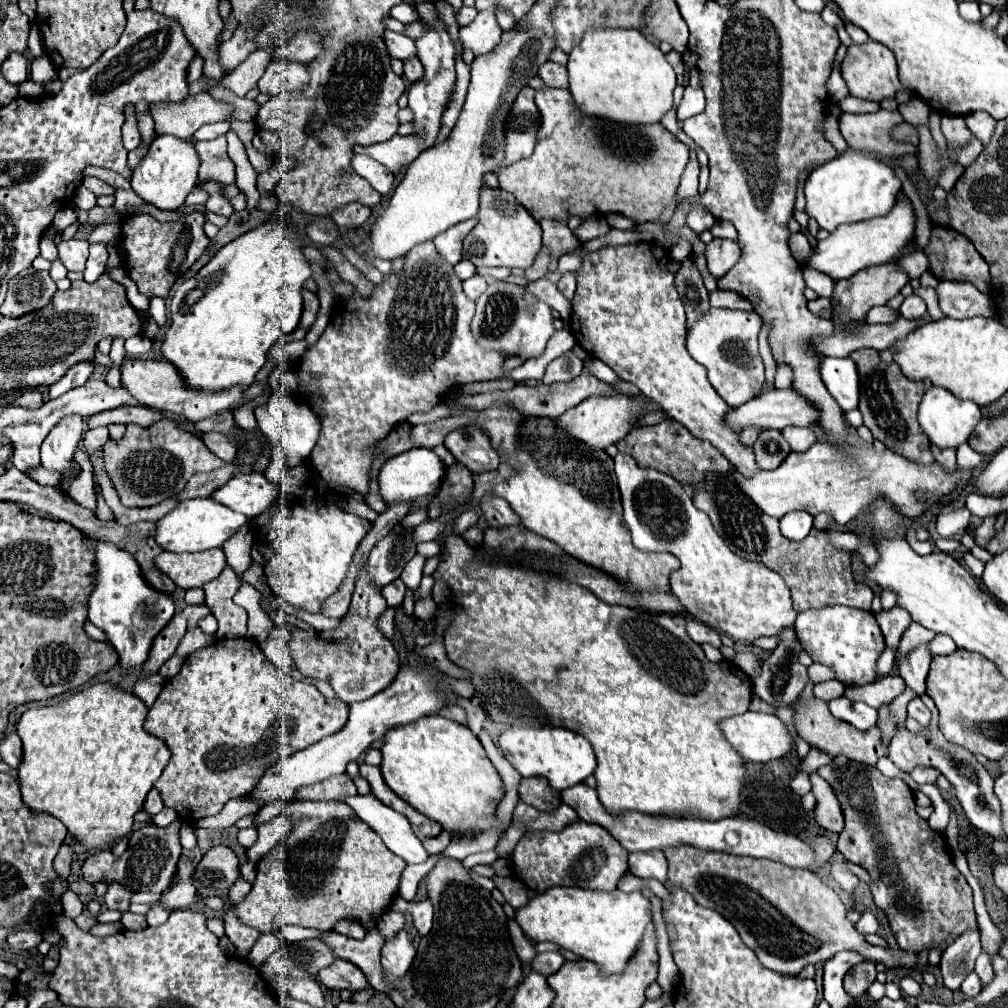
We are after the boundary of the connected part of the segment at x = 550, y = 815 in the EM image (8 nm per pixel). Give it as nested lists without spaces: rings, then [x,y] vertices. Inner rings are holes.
[[[524,802],[514,810],[514,822],[524,822],[526,830],[562,830],[576,820],[576,812],[568,804],[560,804],[552,812],[540,812]]]

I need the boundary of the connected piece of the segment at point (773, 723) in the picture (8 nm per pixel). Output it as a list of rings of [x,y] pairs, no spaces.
[[[746,712],[740,716],[732,716],[720,722],[720,728],[726,740],[742,754],[746,762],[768,762],[784,758],[792,746],[796,736],[788,730],[788,726],[776,714],[762,714],[762,712]]]

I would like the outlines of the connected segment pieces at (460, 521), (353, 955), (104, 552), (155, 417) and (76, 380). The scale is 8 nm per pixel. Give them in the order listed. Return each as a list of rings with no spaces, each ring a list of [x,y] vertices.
[[[466,510],[462,512],[458,518],[456,518],[456,524],[454,524],[454,532],[456,534],[462,534],[466,528],[474,526],[478,522],[478,514],[474,510]]]
[[[377,928],[368,930],[364,940],[354,940],[338,932],[326,932],[322,940],[332,948],[336,958],[356,964],[376,992],[390,992],[380,962],[380,947],[383,946],[384,940]]]
[[[82,534],[82,538],[84,544],[90,544],[96,554],[92,572],[94,588],[88,596],[88,620],[104,630],[108,642],[122,656],[122,666],[126,670],[132,670],[134,666],[146,662],[156,634],[162,632],[162,628],[172,620],[174,600],[170,594],[160,592],[146,582],[140,564],[130,552],[118,548],[108,540],[92,538],[88,534]]]
[[[138,404],[132,406],[120,406],[116,410],[98,412],[96,416],[88,418],[88,428],[96,426],[108,426],[108,424],[138,424],[138,426],[152,426],[156,422],[164,420],[164,416],[152,408],[144,408]]]
[[[90,362],[74,364],[74,366],[64,374],[64,378],[62,378],[62,380],[58,380],[56,384],[52,384],[52,386],[50,386],[48,396],[50,396],[50,398],[56,398],[56,396],[66,394],[66,392],[68,392],[68,390],[72,390],[72,388],[82,386],[82,384],[90,378],[92,368],[94,368],[94,364],[90,364]]]

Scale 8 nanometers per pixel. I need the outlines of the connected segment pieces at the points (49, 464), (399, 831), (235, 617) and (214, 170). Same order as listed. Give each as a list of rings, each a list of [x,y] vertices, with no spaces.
[[[80,416],[62,418],[42,442],[42,464],[46,470],[60,474],[56,488],[70,498],[68,486],[82,474],[82,466],[76,462],[76,450],[84,432],[84,420]]]
[[[374,794],[348,796],[344,802],[352,806],[356,816],[364,820],[396,856],[406,860],[406,864],[420,864],[430,858],[418,836],[412,832],[408,820],[382,804]]]
[[[226,566],[216,580],[204,584],[206,604],[216,616],[218,622],[216,638],[220,640],[246,636],[248,622],[246,610],[232,602],[232,596],[236,594],[238,586],[240,582],[230,566]]]
[[[218,136],[214,140],[196,142],[196,152],[200,156],[200,174],[198,182],[218,180],[222,184],[234,184],[236,164],[226,152],[226,138]]]

